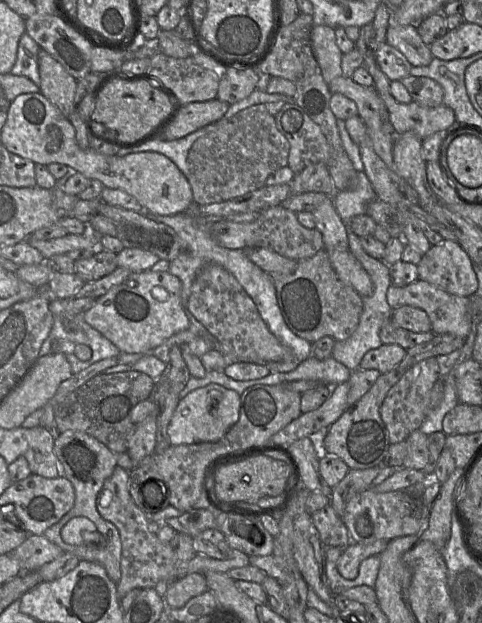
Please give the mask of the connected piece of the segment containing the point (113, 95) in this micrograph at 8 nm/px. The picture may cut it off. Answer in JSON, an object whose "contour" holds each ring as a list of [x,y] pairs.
{"contour":[[[111,80],[99,93],[91,118],[105,125],[122,141],[139,142],[167,124],[176,112],[173,99],[144,80]]]}

